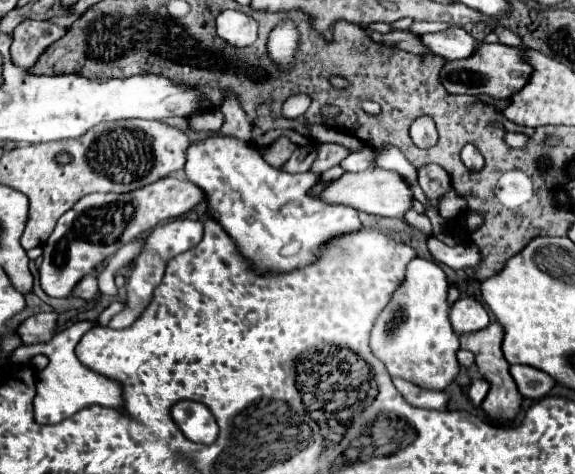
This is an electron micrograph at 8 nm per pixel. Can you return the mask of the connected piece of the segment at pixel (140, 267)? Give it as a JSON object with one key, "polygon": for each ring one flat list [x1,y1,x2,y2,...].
{"polygon":[[173,219,165,225,157,225,149,237,145,239,143,251,139,253,139,257,135,259,135,267,131,271,129,283,127,283,127,301,125,301,125,309,121,313,117,313,111,319,111,327,115,329,125,329,127,325,135,323,135,319,143,313,143,309,151,303,153,291,161,283,163,279,163,267,165,263,178,254,189,249,193,249,199,241,203,239,203,223,201,221,191,221,191,219]]}

